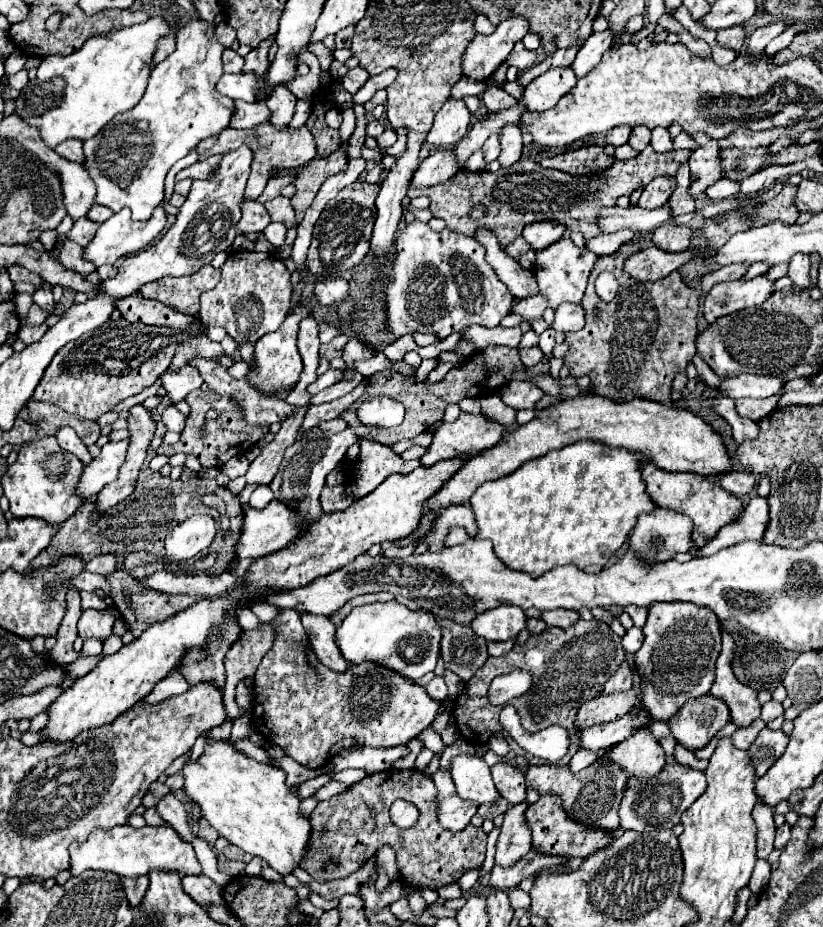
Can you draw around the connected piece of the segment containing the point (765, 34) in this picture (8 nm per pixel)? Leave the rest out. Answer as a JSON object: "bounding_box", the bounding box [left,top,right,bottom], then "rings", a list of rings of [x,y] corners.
{"bounding_box":[748,20,788,56],"rings":[[[778,20],[778,22],[772,22],[772,24],[764,26],[764,28],[754,30],[752,36],[748,38],[748,54],[750,54],[750,56],[760,56],[760,54],[764,54],[766,44],[768,44],[772,38],[776,38],[778,34],[782,34],[782,32],[786,30],[786,26],[788,26],[788,24],[784,24],[784,20]]]}

